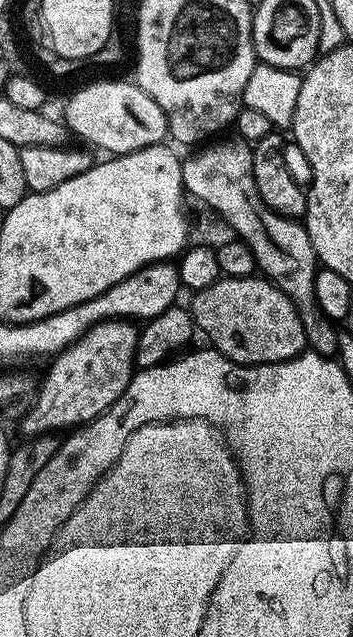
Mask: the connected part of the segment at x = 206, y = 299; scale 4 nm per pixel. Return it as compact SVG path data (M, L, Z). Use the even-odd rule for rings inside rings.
M222 277L192 296L191 310L196 330L210 339L212 346L231 361L282 363L306 350L303 325L292 301L264 277L230 279Z

